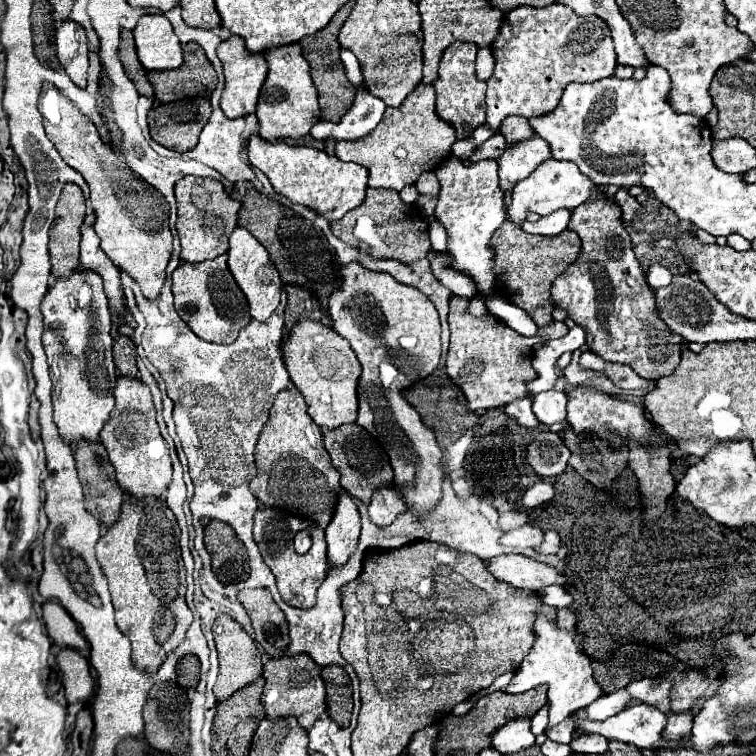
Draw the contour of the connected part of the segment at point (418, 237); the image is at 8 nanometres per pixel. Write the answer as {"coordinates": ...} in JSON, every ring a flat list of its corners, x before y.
{"coordinates":[[368,188,364,202,346,212,340,220,332,220,332,234,340,240,356,246,360,252,378,258,394,258,404,264,412,264,418,258,424,258,430,250,428,222,418,218,420,210,416,204,404,204,396,190,376,190]]}

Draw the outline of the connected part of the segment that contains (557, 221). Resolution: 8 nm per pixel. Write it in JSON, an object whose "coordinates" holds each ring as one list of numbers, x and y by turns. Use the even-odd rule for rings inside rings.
{"coordinates":[[558,210,550,216,540,218,538,222,522,222,522,230,530,232,530,234,540,234,540,236,556,236,562,230,566,230,570,220,570,212,568,210]]}

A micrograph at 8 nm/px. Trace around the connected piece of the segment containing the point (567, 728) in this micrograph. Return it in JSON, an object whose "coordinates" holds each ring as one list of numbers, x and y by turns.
{"coordinates":[[566,718,564,722,560,722,558,726,554,726,548,732,548,738,552,738,554,742,560,742,560,744,570,744,572,732,574,732,574,720,572,718]]}

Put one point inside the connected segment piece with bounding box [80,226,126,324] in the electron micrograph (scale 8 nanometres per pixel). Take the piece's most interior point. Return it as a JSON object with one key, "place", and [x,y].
{"place":[92,257]}

